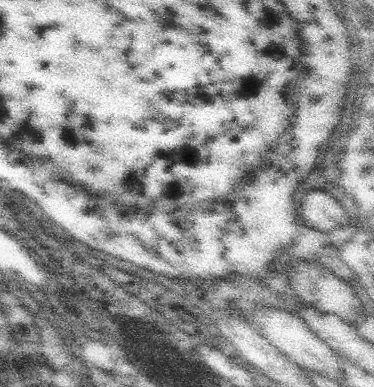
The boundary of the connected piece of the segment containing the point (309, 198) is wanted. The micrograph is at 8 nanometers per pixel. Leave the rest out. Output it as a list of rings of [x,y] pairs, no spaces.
[[[310,190],[302,198],[298,212],[304,224],[324,234],[340,230],[350,222],[340,202],[330,192],[322,192],[322,190]]]

